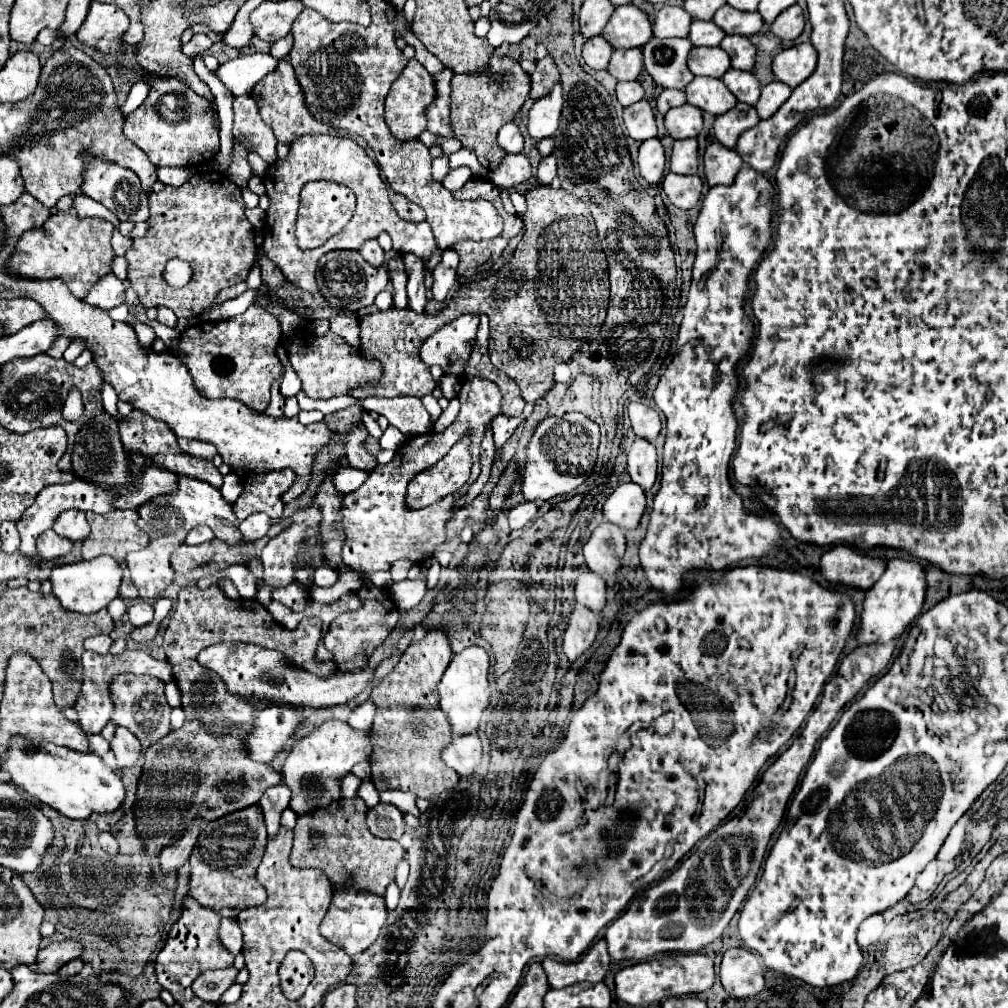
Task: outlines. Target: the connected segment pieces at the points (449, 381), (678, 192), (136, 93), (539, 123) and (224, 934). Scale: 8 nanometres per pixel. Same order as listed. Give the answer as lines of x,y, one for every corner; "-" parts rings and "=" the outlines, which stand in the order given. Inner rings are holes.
443,374
437,384
441,388
443,398
447,398
447,400
453,400
461,390
461,380
457,376
453,376
453,374
=
669,172
665,176
661,188
673,206
677,206
681,210
689,210
697,204
703,182
699,176
679,176
679,174
=
137,82
137,84
131,88
125,104
121,106
121,114
123,114
123,116
129,116
133,110
137,110
137,108
143,104
143,100
147,98
147,92
149,92
149,84
147,84
147,82
=
555,84
553,92
541,100
535,100
535,104
529,110
527,130
535,142
555,134
561,110
563,110
563,90
559,84
=
221,918
221,924
217,928
217,938
221,946
231,954
241,952
241,930
237,928
237,922
233,918

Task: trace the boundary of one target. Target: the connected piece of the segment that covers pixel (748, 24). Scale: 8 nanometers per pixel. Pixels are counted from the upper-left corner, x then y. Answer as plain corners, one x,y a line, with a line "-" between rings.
725,4
719,8
713,16
713,22
727,34
739,34
739,36
753,36
761,30
763,20
759,12
741,12

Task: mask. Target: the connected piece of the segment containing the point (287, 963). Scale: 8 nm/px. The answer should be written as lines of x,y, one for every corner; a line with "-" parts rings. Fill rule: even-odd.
291,950
281,962
279,978
284,996
289,1000
299,1000
303,996
303,990
313,980
313,964
303,952

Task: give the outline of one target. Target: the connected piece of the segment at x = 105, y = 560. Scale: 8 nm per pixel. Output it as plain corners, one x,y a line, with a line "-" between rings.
97,556
93,560
81,560
75,564
57,566
51,570
49,580
53,586
53,596
57,596
63,610
93,614
93,612
99,612
101,608
107,608
107,604
119,594
123,570
113,556

